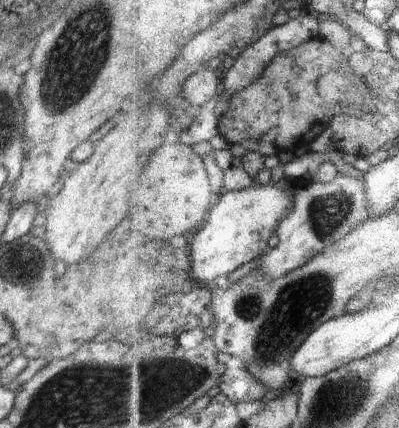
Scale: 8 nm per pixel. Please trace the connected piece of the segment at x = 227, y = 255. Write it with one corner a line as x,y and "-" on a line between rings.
287,178
268,185
256,182
249,189
226,191
217,197
208,224
189,237
192,279
213,286
218,277
230,275
238,267
271,252
270,239
295,207
294,195
290,191
292,185
293,180

